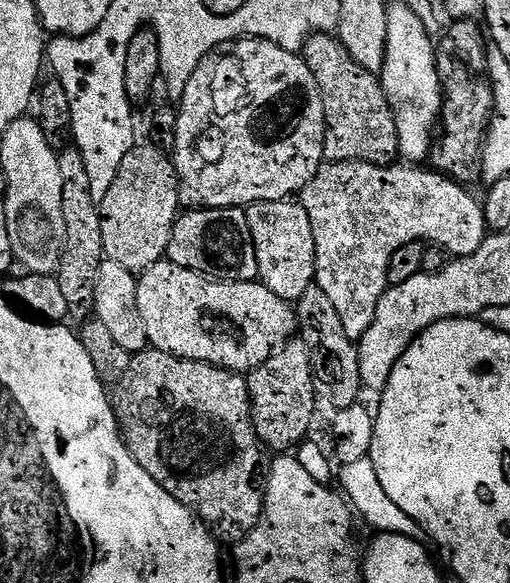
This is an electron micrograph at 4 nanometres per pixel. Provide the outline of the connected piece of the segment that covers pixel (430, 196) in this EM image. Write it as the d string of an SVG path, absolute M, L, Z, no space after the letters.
M328 162L306 184L298 195L298 201L310 216L310 228L314 228L316 249L315 283L326 292L341 317L346 336L359 340L374 324L374 312L378 312L378 300L388 291L390 256L411 242L423 242L440 246L449 255L465 258L482 248L490 231L484 219L484 208L479 197L467 194L461 183L431 169L413 168L411 165L393 164L375 166L369 162Z

